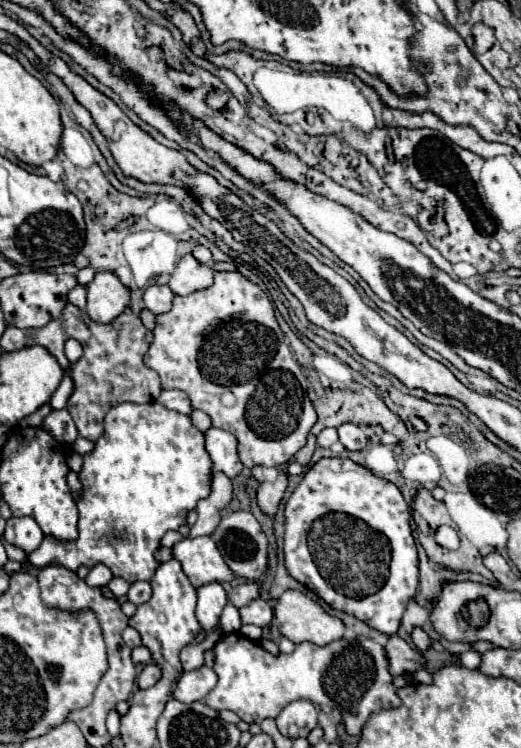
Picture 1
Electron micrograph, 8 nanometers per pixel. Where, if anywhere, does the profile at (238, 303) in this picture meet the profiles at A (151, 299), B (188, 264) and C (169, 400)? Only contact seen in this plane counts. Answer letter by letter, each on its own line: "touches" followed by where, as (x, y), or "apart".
A: touches (170, 309)
B: touches (198, 289)
C: touches (181, 391)

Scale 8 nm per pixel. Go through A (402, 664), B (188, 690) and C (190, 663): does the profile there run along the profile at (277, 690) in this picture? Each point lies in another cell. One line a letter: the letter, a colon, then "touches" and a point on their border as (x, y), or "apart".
A: touches (387, 662)
B: touches (214, 685)
C: touches (215, 642)

